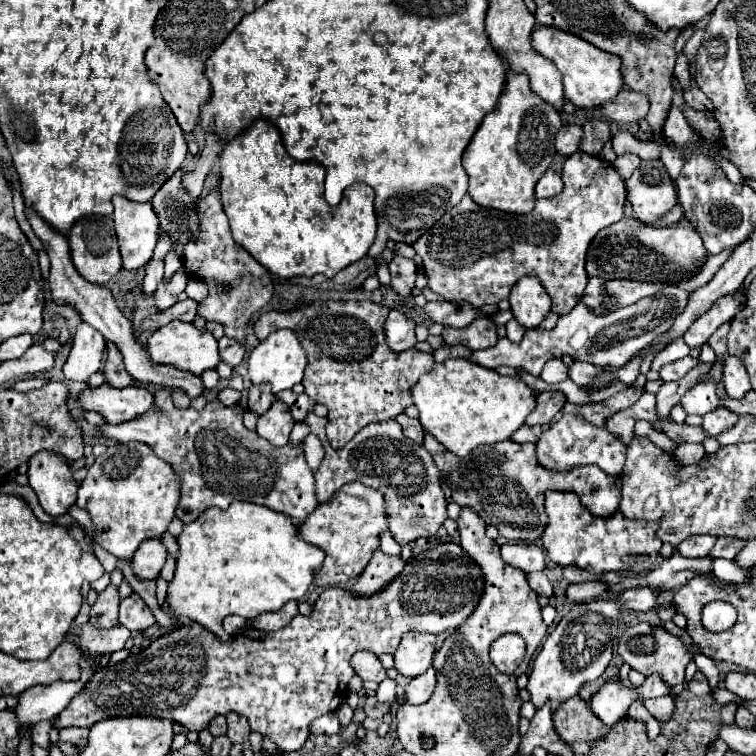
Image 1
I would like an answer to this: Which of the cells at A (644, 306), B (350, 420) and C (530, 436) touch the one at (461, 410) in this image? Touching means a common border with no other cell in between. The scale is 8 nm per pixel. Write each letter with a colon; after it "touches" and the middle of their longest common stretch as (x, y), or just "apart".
A: touches (481, 365)
B: touches (417, 381)
C: touches (516, 430)

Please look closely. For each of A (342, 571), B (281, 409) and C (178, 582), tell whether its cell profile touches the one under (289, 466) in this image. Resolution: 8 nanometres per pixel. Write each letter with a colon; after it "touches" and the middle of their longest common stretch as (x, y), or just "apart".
A: touches (311, 512)
B: touches (269, 441)
C: touches (241, 501)

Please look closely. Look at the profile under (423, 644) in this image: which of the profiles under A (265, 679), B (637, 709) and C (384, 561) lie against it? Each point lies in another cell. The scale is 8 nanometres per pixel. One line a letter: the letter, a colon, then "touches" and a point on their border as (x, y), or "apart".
A: touches (414, 631)
B: apart
C: apart

